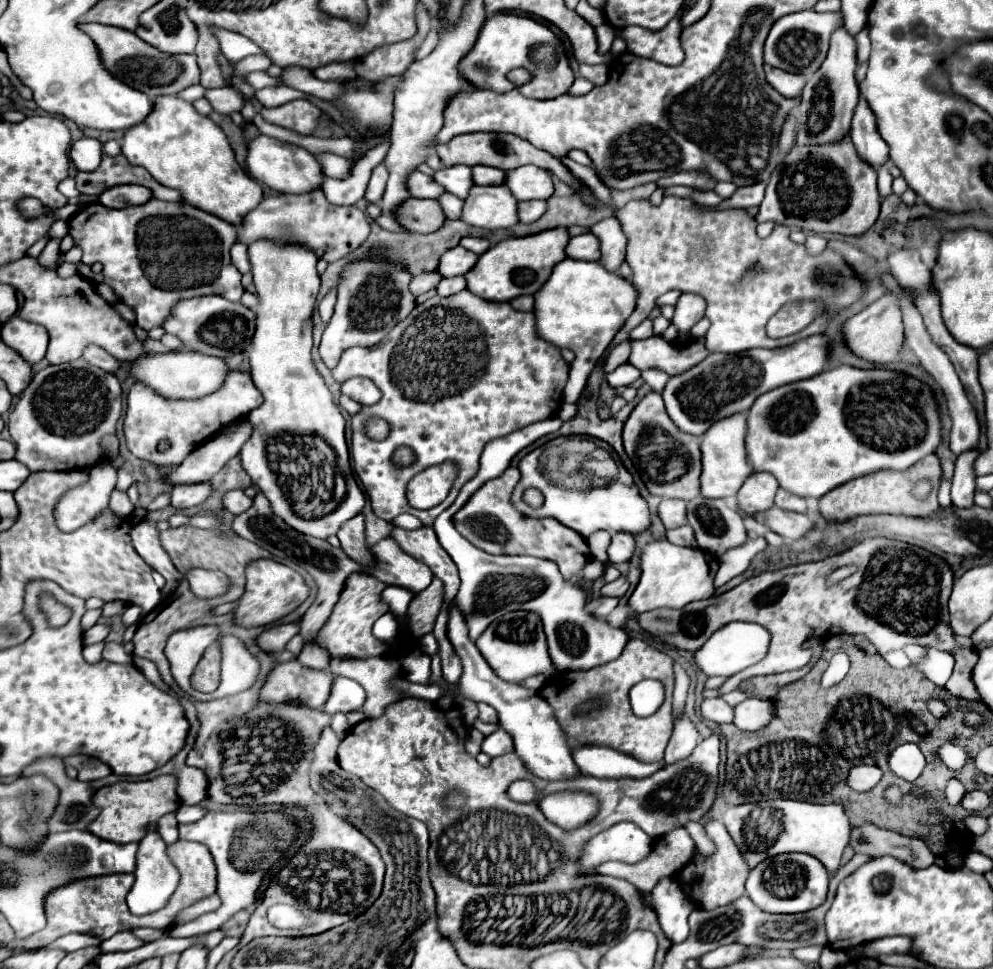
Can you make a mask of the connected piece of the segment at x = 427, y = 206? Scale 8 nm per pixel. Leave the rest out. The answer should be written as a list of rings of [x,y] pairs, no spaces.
[[[417,198],[403,200],[391,212],[391,218],[397,224],[401,224],[405,230],[423,232],[423,234],[437,230],[445,220],[437,200],[417,200]]]

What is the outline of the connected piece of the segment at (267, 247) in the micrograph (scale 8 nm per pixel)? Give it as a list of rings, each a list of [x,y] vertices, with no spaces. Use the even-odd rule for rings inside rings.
[[[257,240],[249,246],[251,274],[257,288],[259,306],[257,332],[251,344],[251,376],[263,392],[261,408],[249,412],[247,420],[253,424],[253,434],[241,448],[241,466],[251,476],[253,484],[267,496],[273,512],[281,516],[297,532],[317,538],[337,534],[341,524],[357,516],[365,506],[365,496],[359,490],[349,464],[349,450],[345,442],[345,418],[339,412],[331,392],[311,362],[311,312],[319,292],[317,256],[305,244],[275,244],[273,240]]]

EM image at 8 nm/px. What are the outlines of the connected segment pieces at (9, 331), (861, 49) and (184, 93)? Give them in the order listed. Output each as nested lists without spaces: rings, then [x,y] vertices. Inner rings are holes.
[[[15,314],[5,322],[3,336],[5,336],[5,344],[13,348],[21,358],[25,358],[31,366],[45,358],[49,334],[39,324],[25,322]]]
[[[863,28],[857,36],[855,36],[855,42],[857,42],[857,60],[859,60],[859,64],[863,64],[863,62],[867,62],[867,58],[869,58],[869,36],[867,36],[867,28]]]
[[[197,84],[197,86],[189,86],[189,88],[181,90],[177,96],[181,96],[181,98],[187,100],[187,102],[193,102],[193,100],[197,100],[197,98],[203,98],[203,94],[205,94],[205,88]],[[189,96],[191,96],[191,100],[189,100]]]

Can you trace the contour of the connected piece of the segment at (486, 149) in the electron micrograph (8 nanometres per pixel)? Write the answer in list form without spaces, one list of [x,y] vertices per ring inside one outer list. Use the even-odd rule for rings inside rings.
[[[477,132],[477,134],[461,134],[461,136],[455,136],[451,142],[447,144],[439,144],[437,146],[437,154],[441,158],[441,162],[445,166],[455,166],[455,164],[465,164],[465,166],[477,166],[477,164],[483,164],[483,166],[493,166],[493,168],[499,168],[503,172],[509,172],[513,168],[519,168],[523,164],[535,164],[539,168],[545,168],[545,170],[551,170],[561,182],[565,182],[575,196],[581,198],[583,204],[587,206],[593,206],[597,200],[593,198],[593,194],[571,174],[571,170],[561,164],[559,158],[551,156],[549,152],[545,150],[539,150],[535,148],[533,144],[529,144],[527,140],[515,136],[515,134],[497,134],[497,132]]]

